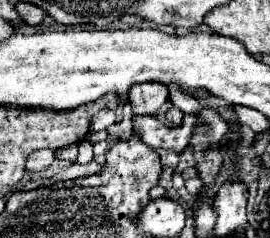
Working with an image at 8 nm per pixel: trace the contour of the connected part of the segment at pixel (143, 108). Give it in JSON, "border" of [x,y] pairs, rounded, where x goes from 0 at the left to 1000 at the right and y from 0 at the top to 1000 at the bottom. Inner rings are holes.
{"border":[[[504,353],[481,370],[481,445],[496,487],[585,479],[622,420],[622,370],[607,353]]]}

